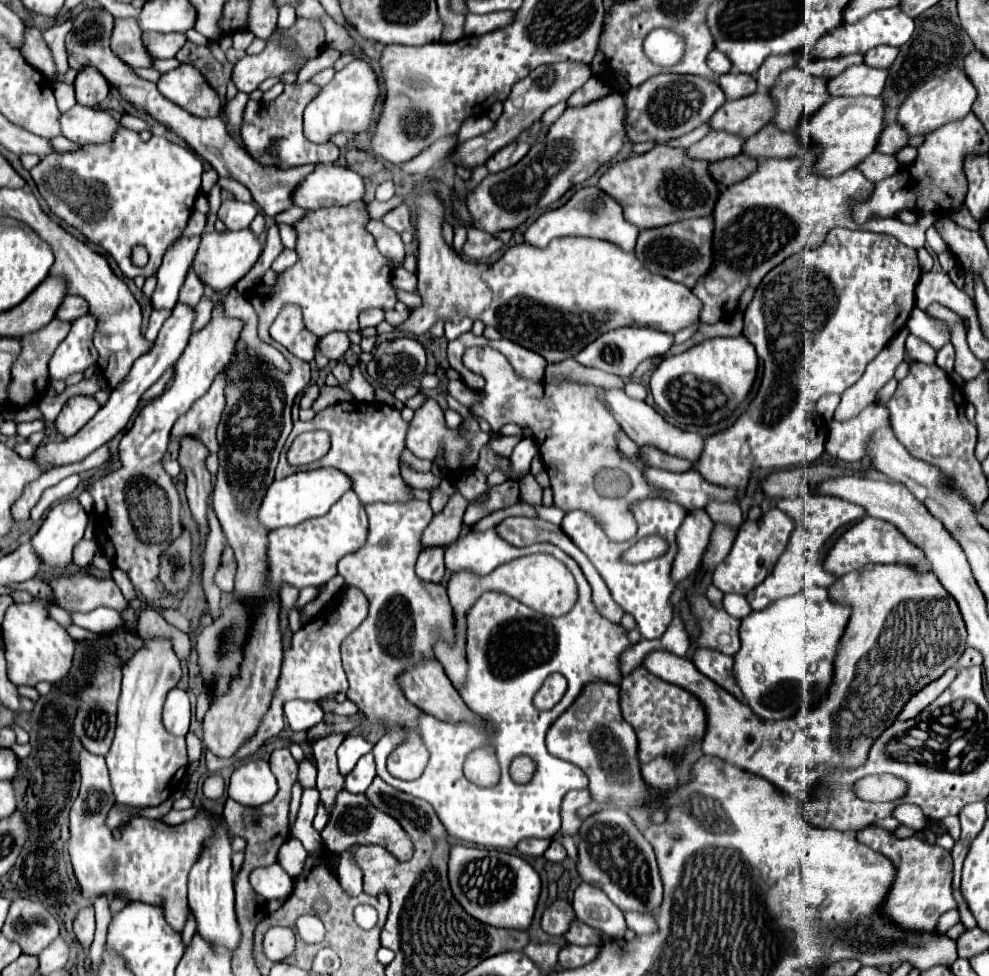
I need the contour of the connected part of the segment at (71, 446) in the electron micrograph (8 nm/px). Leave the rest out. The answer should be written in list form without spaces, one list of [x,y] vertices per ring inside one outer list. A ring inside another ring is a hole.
[[[177,303],[171,317],[163,323],[153,347],[141,355],[129,375],[115,387],[115,391],[111,391],[109,395],[109,401],[105,407],[101,407],[97,411],[97,415],[75,435],[71,437],[71,441],[61,441],[61,443],[49,443],[49,445],[41,445],[37,451],[35,451],[35,459],[37,463],[41,465],[41,469],[51,469],[51,467],[61,467],[61,465],[67,465],[67,463],[75,463],[75,461],[81,461],[81,457],[87,457],[91,451],[95,451],[97,447],[101,447],[103,443],[111,441],[119,431],[123,431],[123,427],[127,425],[127,421],[131,419],[133,411],[137,409],[139,405],[139,399],[141,395],[171,367],[177,363],[177,359],[181,357],[181,353],[185,351],[187,343],[189,343],[189,337],[191,337],[191,327],[195,323],[195,309],[185,305],[185,303]]]

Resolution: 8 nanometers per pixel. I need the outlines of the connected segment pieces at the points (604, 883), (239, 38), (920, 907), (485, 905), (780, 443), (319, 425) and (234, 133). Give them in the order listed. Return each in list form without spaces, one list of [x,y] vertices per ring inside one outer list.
[[[605,809],[603,813],[597,813],[595,817],[583,819],[583,829],[579,831],[579,861],[577,869],[583,881],[599,887],[621,911],[637,911],[645,915],[653,915],[661,901],[663,901],[663,883],[659,877],[659,869],[655,863],[655,853],[647,839],[635,831],[635,825],[631,825],[631,819],[621,809]]]
[[[237,33],[235,37],[233,37],[233,49],[237,49],[237,51],[247,51],[247,47],[253,43],[253,35],[251,33]]]
[[[879,829],[877,843],[871,843],[871,847],[881,847],[879,853],[889,857],[897,867],[897,877],[891,885],[883,913],[887,913],[887,917],[891,917],[891,921],[895,921],[899,927],[913,931],[931,931],[935,929],[943,913],[947,913],[949,909],[957,909],[951,889],[953,863],[951,853],[947,849],[941,849],[939,845],[929,845],[923,839],[915,837],[897,839],[885,829]]]
[[[453,845],[449,859],[449,883],[455,899],[475,919],[507,929],[529,929],[537,901],[541,895],[539,873],[519,855],[511,855],[497,849],[479,849]]]
[[[831,229],[831,233],[827,235],[827,241],[819,249],[801,251],[801,253],[789,257],[787,261],[783,261],[781,265],[777,265],[775,269],[771,269],[763,277],[763,281],[757,285],[755,297],[751,301],[751,305],[745,309],[745,327],[743,327],[743,335],[755,345],[755,351],[763,363],[761,385],[759,385],[753,401],[749,403],[749,407],[739,415],[739,419],[731,427],[727,427],[721,433],[705,437],[703,451],[701,451],[699,459],[695,461],[693,469],[699,471],[703,477],[707,477],[707,481],[713,485],[727,487],[727,489],[747,489],[747,485],[753,479],[753,473],[759,469],[789,469],[789,467],[813,463],[825,451],[825,441],[827,441],[827,425],[819,417],[819,413],[815,409],[815,401],[829,393],[841,395],[847,387],[857,383],[857,379],[863,375],[867,363],[873,361],[881,353],[881,349],[907,325],[907,319],[915,307],[915,285],[919,281],[919,275],[921,275],[921,269],[917,263],[915,249],[905,247],[903,243],[895,241],[895,237],[891,237],[887,233],[869,233],[869,231],[851,231],[851,229]]]
[[[345,401],[345,403],[335,403],[327,407],[325,411],[317,413],[315,419],[311,421],[295,421],[293,431],[283,447],[275,479],[283,479],[299,467],[293,467],[287,461],[287,449],[293,443],[293,439],[301,431],[313,431],[313,429],[329,429],[329,435],[333,437],[333,447],[329,453],[321,459],[321,467],[335,467],[343,471],[351,483],[353,491],[357,493],[359,501],[363,505],[367,503],[377,503],[377,501],[409,501],[409,487],[399,475],[399,457],[405,449],[405,435],[409,431],[409,423],[403,421],[401,413],[393,409],[391,405],[385,403],[361,403],[361,401]]]
[[[237,93],[233,101],[225,105],[225,115],[227,115],[227,133],[231,137],[241,137],[241,125],[243,125],[243,111],[247,105],[249,97],[245,93]]]

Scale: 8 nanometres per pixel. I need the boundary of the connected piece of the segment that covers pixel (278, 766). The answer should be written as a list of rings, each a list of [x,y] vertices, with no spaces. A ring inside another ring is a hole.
[[[277,749],[271,753],[269,763],[271,763],[271,771],[275,773],[277,783],[281,787],[283,799],[285,799],[285,795],[287,795],[287,799],[291,799],[291,787],[297,779],[297,761],[291,757],[289,749]]]

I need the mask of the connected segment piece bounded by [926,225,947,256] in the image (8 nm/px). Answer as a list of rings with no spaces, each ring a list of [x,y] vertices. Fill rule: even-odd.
[[[934,225],[926,231],[926,243],[937,256],[947,250],[947,246],[937,233]]]

